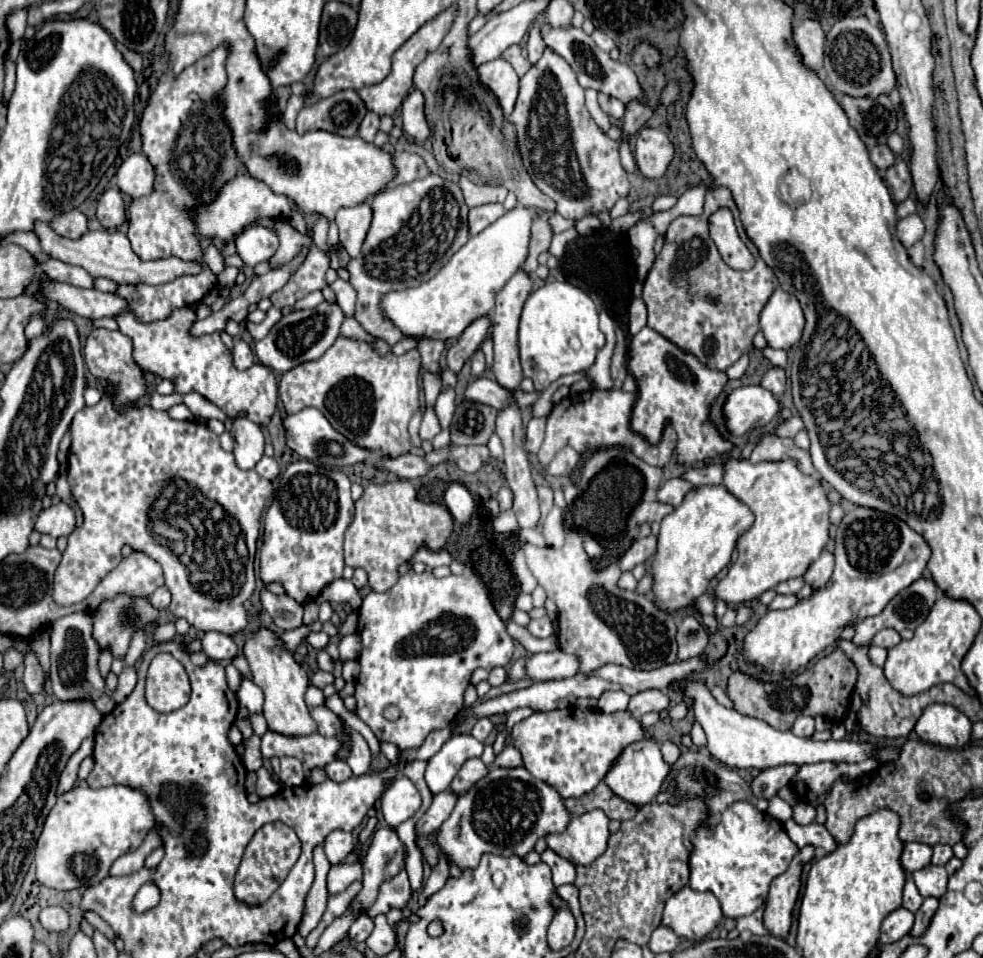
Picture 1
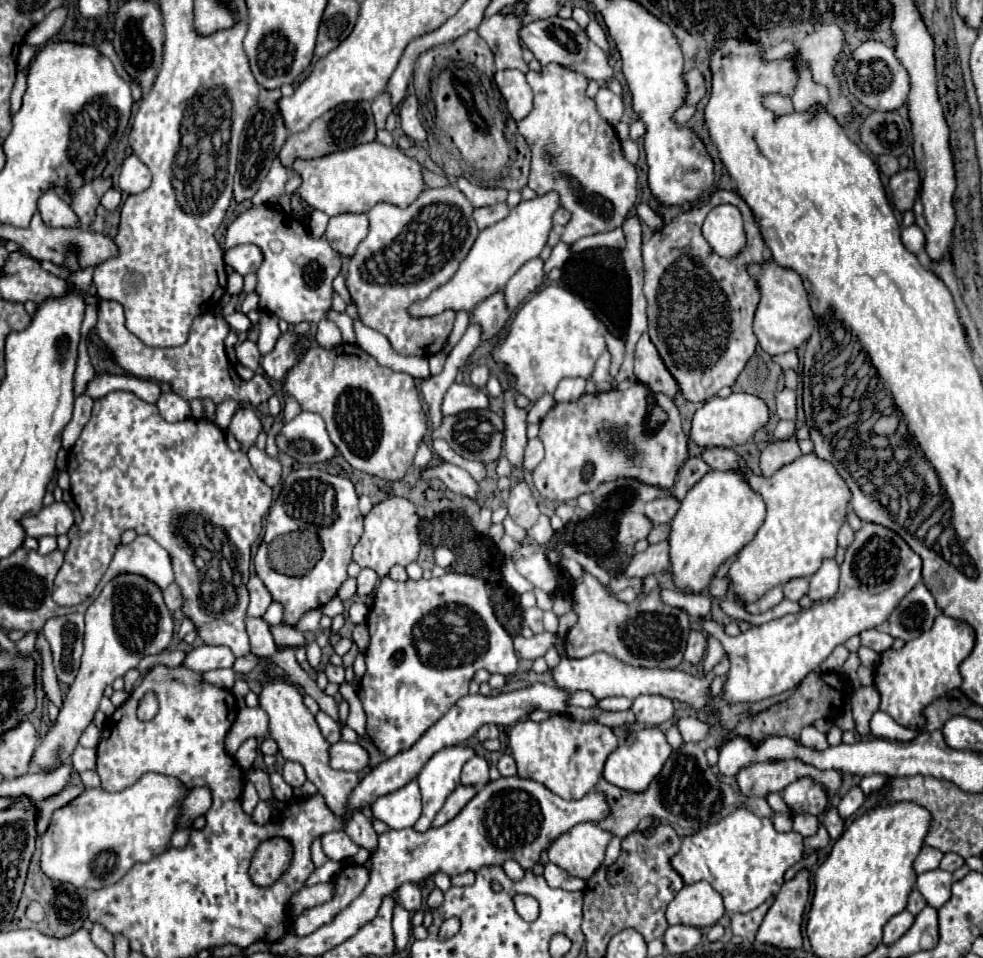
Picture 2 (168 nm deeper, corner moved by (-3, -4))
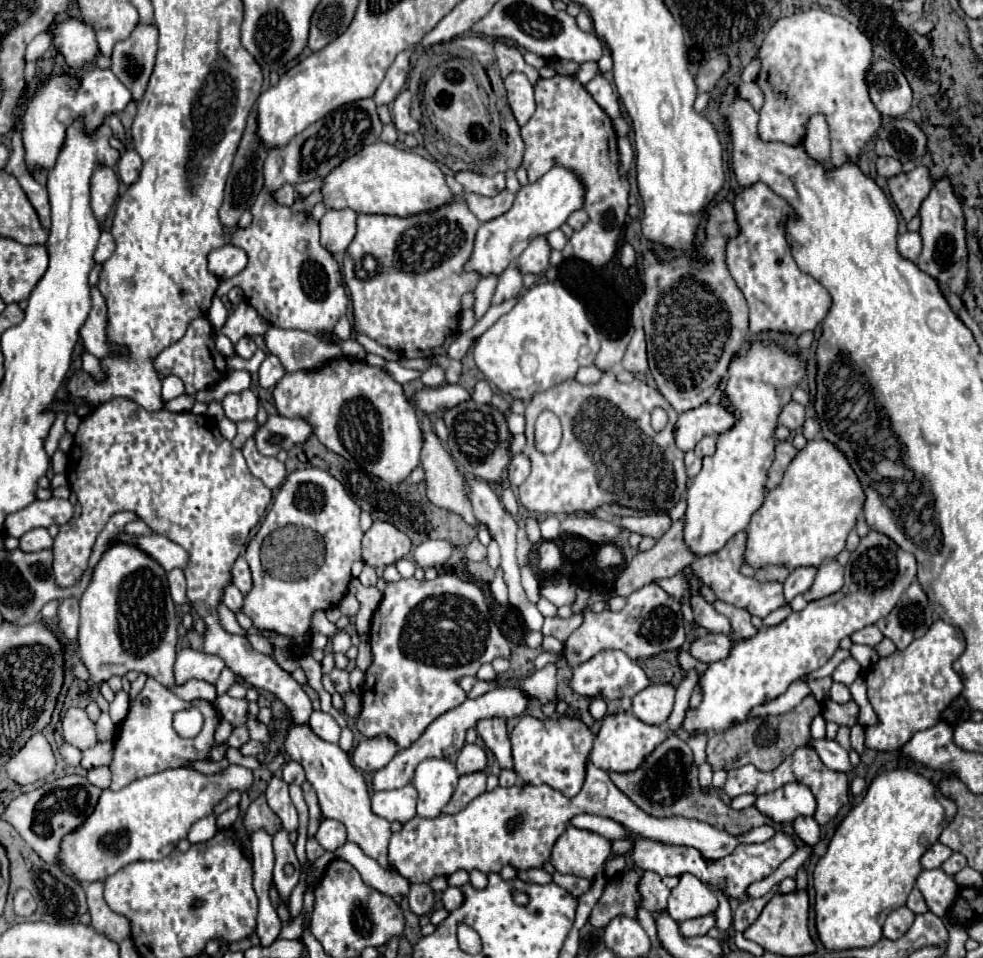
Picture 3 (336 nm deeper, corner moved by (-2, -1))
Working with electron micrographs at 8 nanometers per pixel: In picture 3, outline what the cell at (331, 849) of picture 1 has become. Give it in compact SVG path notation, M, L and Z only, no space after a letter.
M325 819L319 825L319 831L317 831L315 839L321 843L321 847L325 851L337 851L347 841L345 825L339 823L339 821L335 821L335 819Z

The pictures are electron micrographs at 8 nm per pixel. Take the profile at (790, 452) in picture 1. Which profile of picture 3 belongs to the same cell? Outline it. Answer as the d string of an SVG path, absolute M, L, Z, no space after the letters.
M779 441L777 447L775 447L775 459L773 459L773 465L769 469L769 475L767 475L767 489L773 489L779 485L787 465L791 463L791 459L797 455L797 449L791 445L791 441Z

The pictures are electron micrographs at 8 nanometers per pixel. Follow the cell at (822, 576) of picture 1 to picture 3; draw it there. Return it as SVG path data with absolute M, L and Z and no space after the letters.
M835 559L825 561L823 565L817 567L815 581L813 581L811 589L805 593L805 599L817 601L817 599L837 593L841 587L843 587L843 567Z

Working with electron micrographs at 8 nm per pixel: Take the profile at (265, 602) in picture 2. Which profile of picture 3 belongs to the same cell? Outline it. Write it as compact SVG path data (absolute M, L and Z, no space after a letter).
M239 557L233 565L233 585L243 595L247 595L253 589L253 577L251 577L251 571L249 571L249 565L247 565L245 557Z

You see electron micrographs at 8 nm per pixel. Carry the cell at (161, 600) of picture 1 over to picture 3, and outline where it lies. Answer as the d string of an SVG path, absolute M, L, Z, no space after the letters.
M175 569L169 573L169 591L171 591L175 605L185 603L185 577L183 577L181 569Z

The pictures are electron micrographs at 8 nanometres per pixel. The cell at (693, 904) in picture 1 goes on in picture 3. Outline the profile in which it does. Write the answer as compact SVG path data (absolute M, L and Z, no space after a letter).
M687 873L679 877L679 885L669 895L669 915L679 923L703 915L711 915L717 909L717 895L695 875Z

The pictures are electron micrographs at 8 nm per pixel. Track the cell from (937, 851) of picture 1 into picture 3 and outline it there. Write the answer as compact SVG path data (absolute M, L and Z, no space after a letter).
M953 853L953 855L941 865L941 869L943 869L947 875L955 875L955 873L961 871L965 865L967 865L967 859L965 859L961 853Z

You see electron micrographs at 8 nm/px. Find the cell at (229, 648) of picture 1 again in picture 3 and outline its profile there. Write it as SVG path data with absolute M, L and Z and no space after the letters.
M191 647L181 649L175 661L175 681L185 683L189 679L203 679L203 681L215 683L223 667L225 667L225 661L217 655L195 651Z

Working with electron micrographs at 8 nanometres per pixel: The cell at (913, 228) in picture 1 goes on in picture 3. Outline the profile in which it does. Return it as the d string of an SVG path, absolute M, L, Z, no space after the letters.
M907 231L903 235L899 235L899 241L897 241L897 247L899 247L899 253L911 261L915 261L921 253L921 235L917 231Z

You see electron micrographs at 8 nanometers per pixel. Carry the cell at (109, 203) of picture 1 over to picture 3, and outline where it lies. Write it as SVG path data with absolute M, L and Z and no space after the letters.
M99 167L93 175L91 183L91 207L95 211L95 217L103 223L105 215L111 211L115 199L119 193L119 179L113 169Z

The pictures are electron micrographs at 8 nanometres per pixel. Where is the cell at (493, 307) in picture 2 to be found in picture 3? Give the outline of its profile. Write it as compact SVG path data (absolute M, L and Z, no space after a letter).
M513 265L509 267L507 271L503 271L503 275L499 275L499 283L497 283L497 289L495 289L495 295L491 299L493 305L499 305L503 301L509 301L513 297L517 297L521 293L521 287L523 287L523 281L521 281L521 273L519 269Z

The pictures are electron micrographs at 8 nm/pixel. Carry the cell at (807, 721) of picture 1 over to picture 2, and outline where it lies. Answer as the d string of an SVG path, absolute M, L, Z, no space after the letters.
M808 726L802 730L802 736L800 736L802 744L812 748L812 750L826 750L830 744L826 742L826 734L818 732L814 726Z

